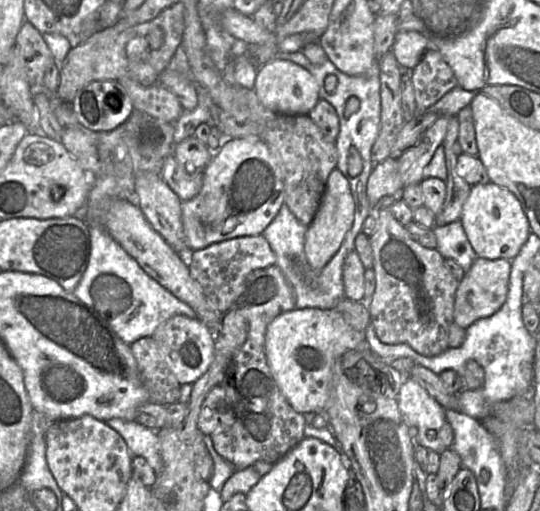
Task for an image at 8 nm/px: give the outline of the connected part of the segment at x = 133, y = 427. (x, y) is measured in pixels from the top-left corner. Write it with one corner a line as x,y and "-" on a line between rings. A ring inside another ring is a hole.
121,418
109,419
106,423
125,440
133,456
145,458
156,476
161,473
163,460
156,430

